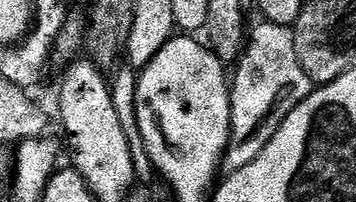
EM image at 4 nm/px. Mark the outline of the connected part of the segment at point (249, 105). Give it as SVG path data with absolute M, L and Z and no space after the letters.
M261 20L260 25L251 26L246 37L244 52L235 66L236 77L231 78L232 94L232 126L228 148L222 158L222 169L225 174L237 173L254 159L274 139L278 127L312 94L314 83L306 71L302 71L302 63L298 63L298 51L294 51L294 35L286 25L273 21Z

